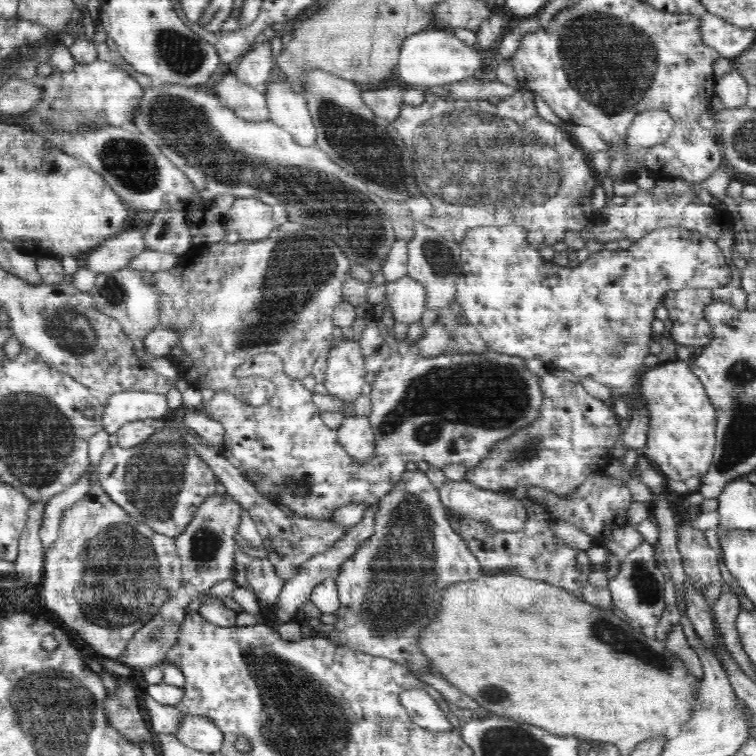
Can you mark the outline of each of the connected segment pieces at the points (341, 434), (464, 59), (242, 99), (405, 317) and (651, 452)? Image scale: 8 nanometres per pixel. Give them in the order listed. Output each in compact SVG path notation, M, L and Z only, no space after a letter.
M357 415L346 417L337 429L337 437L347 457L362 462L374 456L375 435L368 418Z
M428 28L412 34L402 43L398 68L399 80L409 85L425 89L429 86L440 86L452 82L460 82L476 75L476 70L483 67L482 53L476 45L469 46L458 40L456 34L446 29Z
M232 69L225 75L223 73L218 75L220 75L220 78L217 81L212 81L211 85L224 106L230 107L240 118L244 118L248 122L262 122L262 120L269 118L269 108L261 87L252 88L244 84L237 79Z
M408 275L385 284L383 304L388 304L395 322L414 324L425 309L426 289Z
M677 359L668 363L660 363L649 368L641 378L639 404L648 415L648 439L645 447L639 454L649 458L667 479L681 480L684 482L690 476L703 477L710 468L715 450L715 433L717 428L717 411L711 404L704 385L693 374L688 362Z

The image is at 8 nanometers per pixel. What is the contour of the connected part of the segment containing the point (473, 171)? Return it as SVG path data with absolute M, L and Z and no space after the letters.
M520 88L514 96L507 98L508 120L528 134L466 134L466 108L472 112L490 112L492 104L486 100L461 99L455 103L425 91L424 101L419 106L404 103L400 107L399 117L393 121L394 128L412 154L416 168L414 180L420 192L434 204L434 212L427 223L435 233L449 237L457 244L474 226L519 224L527 230L528 244L536 249L562 241L568 231L580 236L581 230L588 230L605 247L624 238L638 242L652 230L668 226L698 231L717 242L725 261L731 266L730 282L715 289L668 292L661 304L667 308L670 322L673 322L670 336L674 342L694 349L710 344L714 335L712 325L703 314L705 306L720 301L730 303L736 310L744 310L748 295L740 283L741 273L731 260L733 223L729 229L721 228L724 209L716 204L702 203L692 183L682 179L658 180L652 190L640 189L626 197L623 205L594 209L592 192L600 181L588 161L587 151L578 147L560 125L544 120L537 113L534 95L534 92Z

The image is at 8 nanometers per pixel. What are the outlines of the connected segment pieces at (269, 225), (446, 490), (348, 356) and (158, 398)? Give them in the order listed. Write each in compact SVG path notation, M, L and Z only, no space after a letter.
M237 197L222 222L227 232L238 232L239 240L243 241L268 238L277 227L272 207L256 197Z
M465 479L460 481L446 480L446 484L439 489L442 507L448 509L454 518L473 518L480 522L487 522L494 530L512 532L522 530L527 520L527 510L522 502L505 493L482 490Z
M344 338L328 351L324 385L330 395L354 402L370 376L358 339Z
M123 391L103 399L103 429L114 435L127 422L136 420L164 420L170 411L167 397L148 391Z

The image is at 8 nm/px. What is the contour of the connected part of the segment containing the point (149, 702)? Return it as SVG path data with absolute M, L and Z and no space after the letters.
M143 694L141 698L142 711L148 725L154 733L170 734L175 736L179 722L184 718L181 710L175 706L166 706L156 702L150 695Z

